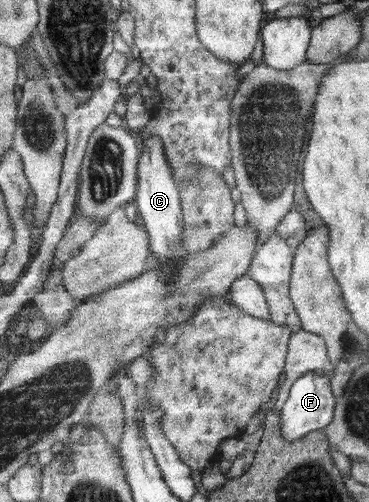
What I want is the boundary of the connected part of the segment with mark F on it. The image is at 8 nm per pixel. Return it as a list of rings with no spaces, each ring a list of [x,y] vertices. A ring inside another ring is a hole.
[[[305,372],[293,383],[287,401],[281,405],[281,432],[283,440],[297,442],[307,433],[324,430],[333,421],[336,397],[332,391],[332,379],[322,372]]]

